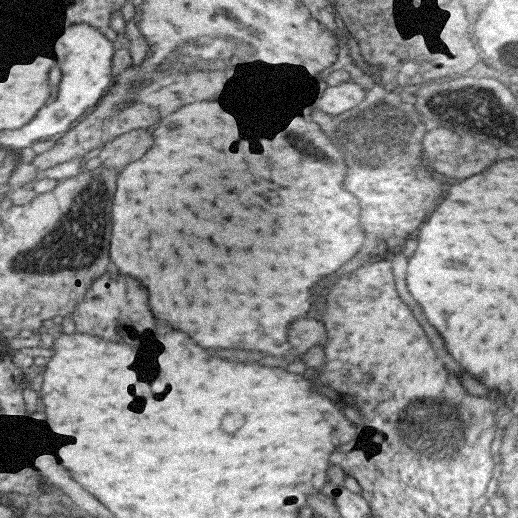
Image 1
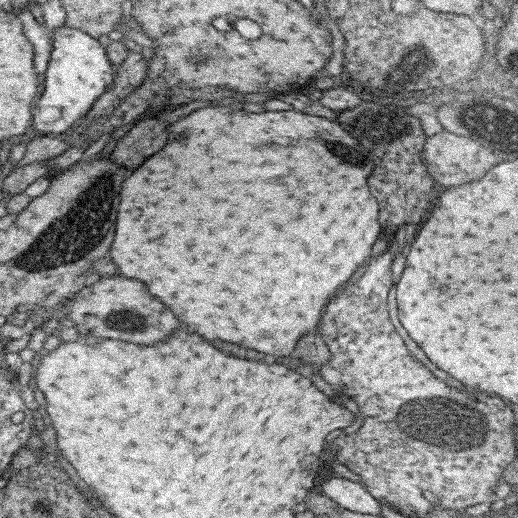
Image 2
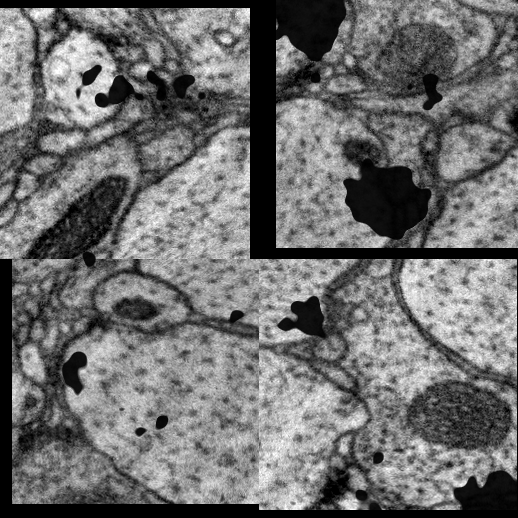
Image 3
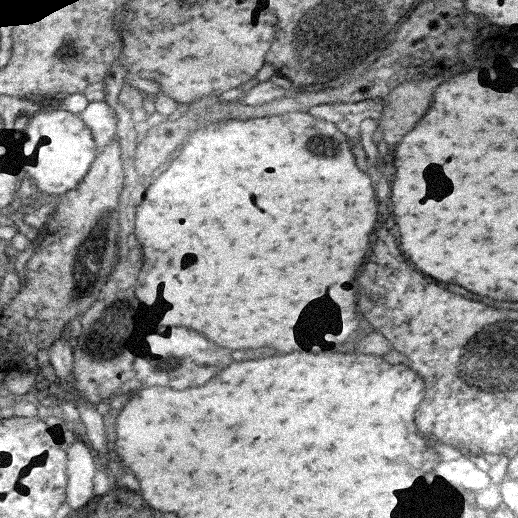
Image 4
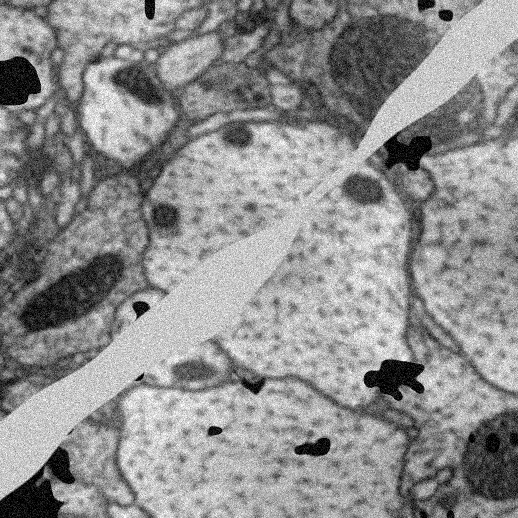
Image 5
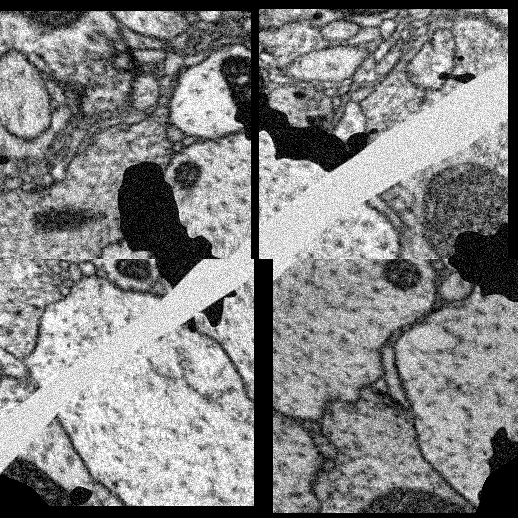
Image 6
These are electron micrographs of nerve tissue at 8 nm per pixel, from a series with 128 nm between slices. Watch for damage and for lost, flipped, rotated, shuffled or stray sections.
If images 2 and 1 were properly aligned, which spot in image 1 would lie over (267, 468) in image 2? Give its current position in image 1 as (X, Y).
(284, 468)

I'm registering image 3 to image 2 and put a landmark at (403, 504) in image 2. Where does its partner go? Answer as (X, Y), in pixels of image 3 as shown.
(407, 505)

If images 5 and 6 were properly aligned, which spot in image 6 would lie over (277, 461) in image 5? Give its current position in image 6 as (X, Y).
(174, 413)

